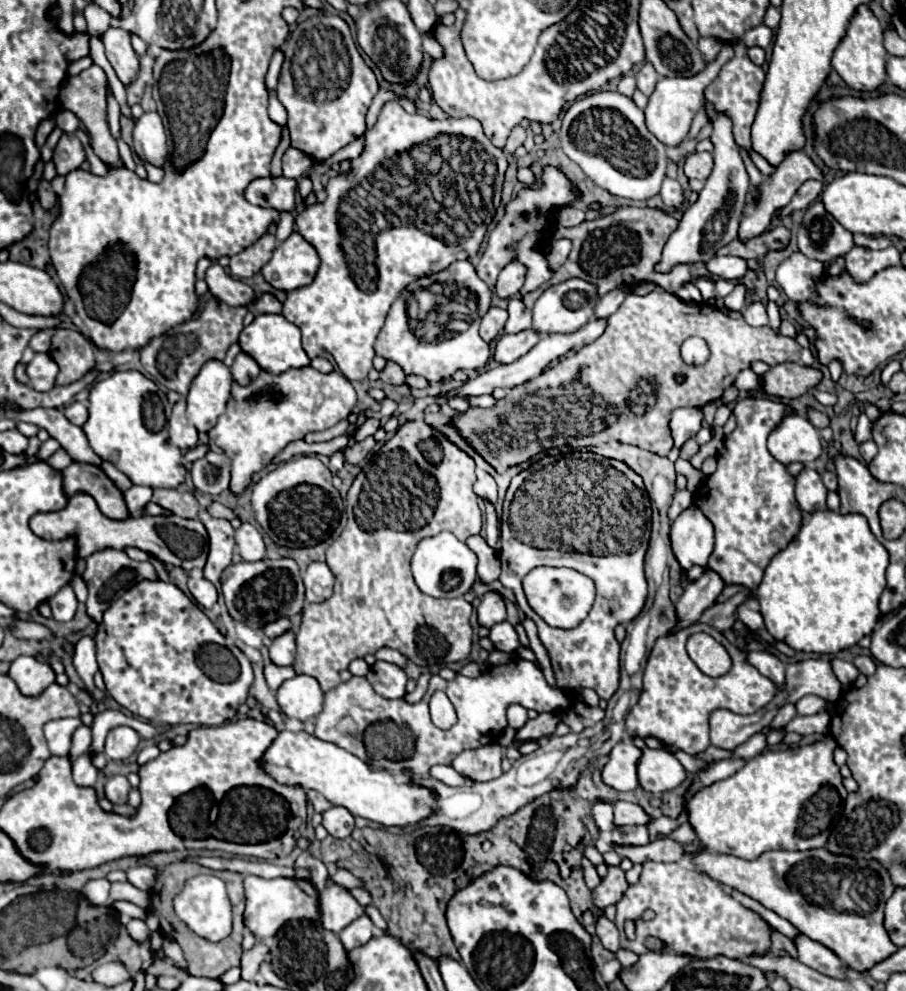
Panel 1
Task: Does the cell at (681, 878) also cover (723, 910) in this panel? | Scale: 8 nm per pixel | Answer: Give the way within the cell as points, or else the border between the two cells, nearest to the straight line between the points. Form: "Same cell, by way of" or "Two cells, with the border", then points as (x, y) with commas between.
Same cell, by way of (725, 907)

